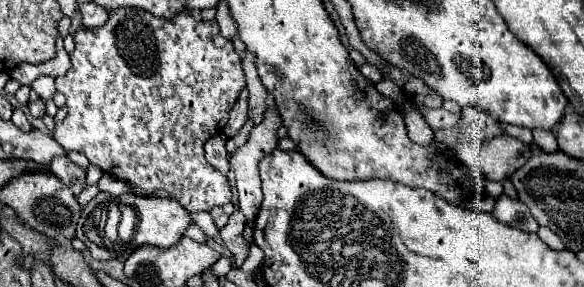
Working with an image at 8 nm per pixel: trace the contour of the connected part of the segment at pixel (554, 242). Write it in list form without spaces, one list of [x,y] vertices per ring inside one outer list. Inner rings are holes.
[[[542,226],[542,228],[538,230],[538,236],[540,236],[540,240],[544,240],[550,248],[554,248],[554,250],[564,250],[564,242],[562,242],[550,228]]]

